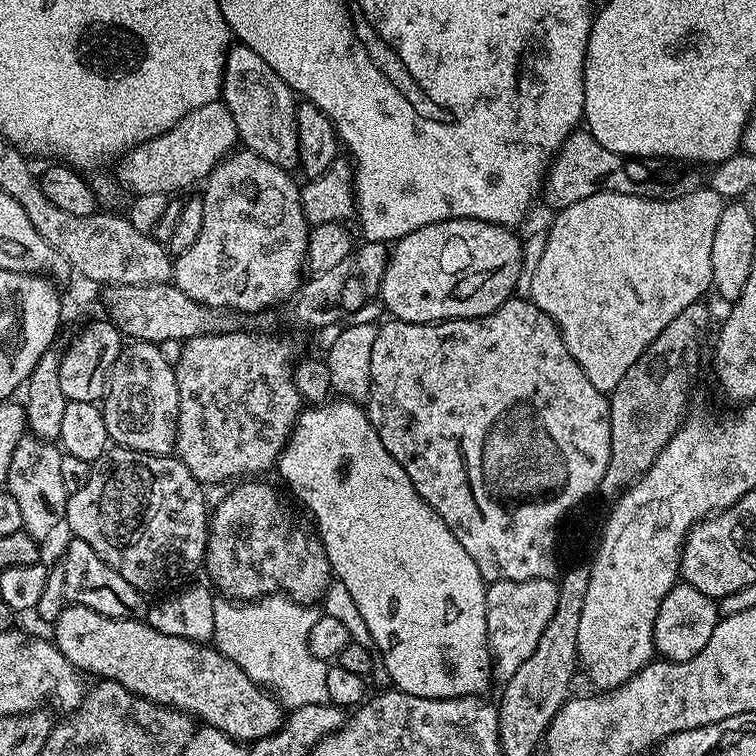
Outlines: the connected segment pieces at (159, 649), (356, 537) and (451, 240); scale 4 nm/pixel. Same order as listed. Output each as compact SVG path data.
M68 604L54 625L54 643L69 662L81 673L96 676L100 680L113 680L130 690L135 696L144 696L158 704L167 704L186 712L209 728L222 730L241 742L255 742L273 736L286 719L285 709L260 685L255 684L230 658L226 658L214 646L195 644L186 638L170 638L154 630L144 620L119 620L106 618L86 606Z
M332 398L326 404L305 407L301 411L300 417L296 419L296 425L290 434L288 445L284 447L284 452L279 458L279 468L281 478L288 483L287 491L289 493L292 491L291 495L310 513L316 530L320 534L320 541L326 550L326 558L330 562L335 579L350 590L350 598L354 598L355 605L358 606L359 613L362 614L363 621L366 622L366 630L370 630L375 651L378 653L379 659L380 656L384 659L382 667L388 672L389 681L399 691L414 694L418 698L449 700L455 696L479 697L484 694L484 691L494 684L494 676L490 671L490 649L488 647L488 631L486 630L486 606L484 605L486 581L482 578L478 566L474 566L474 558L470 558L470 554L466 554L462 542L458 542L458 538L454 538L454 534L448 529L444 519L418 494L418 490L410 482L406 470L402 470L402 466L398 466L398 462L386 450L386 446L382 446L382 438L378 438L367 411L354 400L345 398Z
M443 220L422 226L391 245L388 265L380 283L379 299L388 307L387 315L415 324L439 324L441 320L469 320L498 310L513 299L524 252L511 227L481 220Z

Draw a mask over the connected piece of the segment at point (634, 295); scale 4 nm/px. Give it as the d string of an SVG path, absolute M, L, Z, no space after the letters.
M701 186L698 190L694 190L694 194L686 194L682 198L673 200L648 200L644 196L599 192L590 194L590 198L582 198L582 202L574 202L574 206L559 209L553 215L556 217L552 220L548 241L545 242L544 249L541 250L540 257L537 258L536 265L532 268L532 281L528 284L529 290L532 291L530 299L558 326L566 342L566 350L570 350L574 362L582 366L586 378L590 378L590 383L600 392L611 394L618 386L618 382L622 382L626 370L630 370L630 366L634 366L634 362L642 358L650 342L654 342L654 338L658 338L658 334L662 334L662 330L666 330L666 326L670 326L670 322L674 322L674 318L678 318L678 314L682 314L686 306L697 303L703 297L700 295L712 288L710 250L714 247L714 230L718 226L718 218L722 218L725 203L724 197L714 194L710 186Z

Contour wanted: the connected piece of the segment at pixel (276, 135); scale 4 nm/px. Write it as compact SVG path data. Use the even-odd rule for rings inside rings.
M239 42L229 47L224 63L222 99L234 118L239 143L247 151L266 158L266 162L274 162L282 169L295 167L299 159L295 93L286 86L284 79L266 66L266 62L262 62L261 56Z

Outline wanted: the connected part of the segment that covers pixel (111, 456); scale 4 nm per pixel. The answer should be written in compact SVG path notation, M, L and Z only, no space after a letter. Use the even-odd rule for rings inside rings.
M112 446L92 464L86 486L69 495L64 511L66 528L72 531L75 539L86 542L86 546L90 546L102 562L118 570L130 586L145 594L160 594L192 578L187 576L201 571L210 531L210 504L208 508L204 492L205 485L198 483L194 474L190 474L190 470L186 470L175 455L155 456Z

